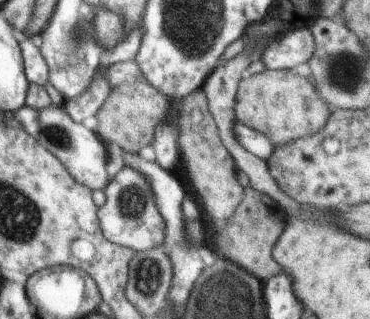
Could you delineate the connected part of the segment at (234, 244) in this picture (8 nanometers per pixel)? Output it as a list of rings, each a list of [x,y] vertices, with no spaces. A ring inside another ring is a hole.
[[[249,185],[245,189],[242,203],[229,219],[229,227],[219,231],[215,241],[225,258],[235,261],[235,264],[241,265],[244,270],[251,271],[255,277],[263,277],[263,281],[267,281],[284,271],[283,265],[275,260],[273,251],[286,229],[287,222],[285,209],[278,207],[272,200],[267,199],[265,193]]]

